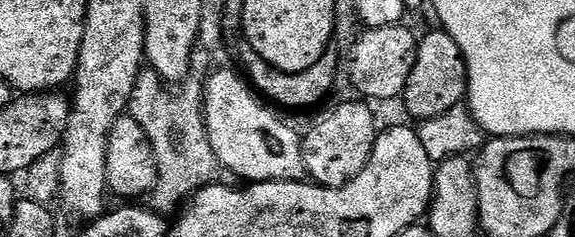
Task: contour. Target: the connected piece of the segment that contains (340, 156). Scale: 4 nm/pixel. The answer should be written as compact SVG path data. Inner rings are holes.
M345 102L325 114L309 131L304 131L301 139L301 155L305 165L305 174L318 186L326 186L328 190L337 190L359 176L373 155L377 143L379 125L373 119L366 103Z

